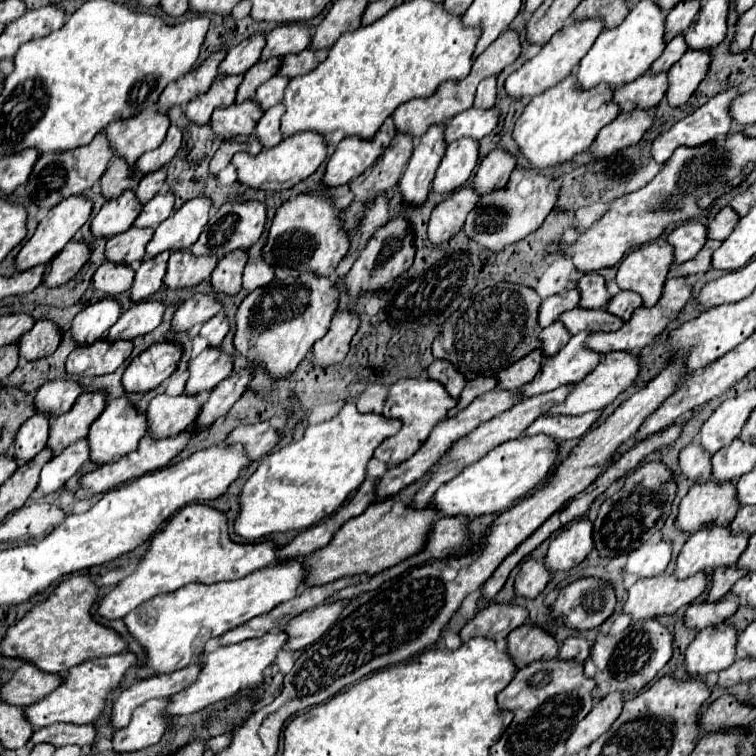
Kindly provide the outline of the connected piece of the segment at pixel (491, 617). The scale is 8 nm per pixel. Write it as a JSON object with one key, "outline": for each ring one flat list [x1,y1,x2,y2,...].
{"outline":[[490,603,462,627,460,637,462,641,468,641,472,637,490,637,494,641,502,641,512,629,520,627,526,619,526,607,510,603]]}

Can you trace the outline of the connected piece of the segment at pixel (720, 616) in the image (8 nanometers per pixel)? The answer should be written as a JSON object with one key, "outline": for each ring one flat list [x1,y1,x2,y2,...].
{"outline":[[726,593,720,601,702,601,692,603,686,611,686,625,692,629,706,629,718,623,724,623,728,617,732,617,738,609,738,597,734,593]]}

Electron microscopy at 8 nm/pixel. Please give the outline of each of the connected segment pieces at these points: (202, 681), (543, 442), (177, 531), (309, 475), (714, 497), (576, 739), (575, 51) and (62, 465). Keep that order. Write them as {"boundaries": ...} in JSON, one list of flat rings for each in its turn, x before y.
{"boundaries":[[[272,631,268,635,262,635,258,639,248,639,246,643,236,643,228,647,218,647,214,651,202,651,196,657,196,663,200,665,200,673,192,685,186,689,170,695,170,701,164,709,168,717,178,717,178,715,190,715,196,711,202,711,222,699,232,699,236,697,242,689,256,689,262,683,262,673,268,669,278,653,282,651,286,641,286,633,282,631]],[[546,435,534,437,518,437,502,443,500,447,486,453,480,461,466,467,458,477,444,483,426,505,442,517,480,517,486,513,496,513,508,509,516,499,526,497,536,485,544,483,550,471,556,465,556,443,554,439,546,439]],[[192,503,180,509,162,531,154,533,150,547,140,559,136,571,122,579,110,593,106,593,98,603,98,615,104,619,122,619,134,607,162,593,172,593,188,583,220,583,234,581,268,567,276,559,276,545,254,543,236,545,228,535,228,521,222,511,216,511,202,503]],[[352,401,344,403,340,413,318,425,308,425,304,437,270,453,238,495,238,515,234,533,246,541,274,533,298,531,316,525,334,513,346,497,358,489,366,477,366,463,374,449,398,431,400,423,376,413,358,413]],[[708,479,696,483,680,503,676,525,684,531,700,531,706,525,730,525,740,509,736,485]],[[610,693,608,697,594,703,594,707,586,715,586,719,582,719,578,723,578,727,574,729,574,733,568,737,566,753,568,755,578,753,582,747,588,747,594,739,598,739,598,735,602,735,602,731,608,731,610,725,618,719,622,705,624,705,622,693]],[[586,19,586,21,568,21,562,31,558,31,542,49,536,57,526,61,520,69,516,69,508,79,506,79,506,93,510,97,534,97,540,95,546,87,558,83,558,79,566,77,578,63,580,59,588,53,596,37,602,33,602,19]],[[80,439,78,443,72,443,66,447,60,455,56,455,52,461,48,461,40,473,38,489,42,493,54,493,58,491,72,475,80,471,80,467,90,459,90,445,88,439]]]}

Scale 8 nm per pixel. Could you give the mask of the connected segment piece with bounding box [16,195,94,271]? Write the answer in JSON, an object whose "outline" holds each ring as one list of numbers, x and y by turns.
{"outline":[[72,195,70,199,64,199,60,205,50,209,50,213,38,223,36,233,20,249,20,253,16,257,16,269,24,271,24,269,30,269,40,263,50,263,64,249,64,245,76,235,76,231,88,221,92,207,94,207,94,201,88,199,86,195]]}

